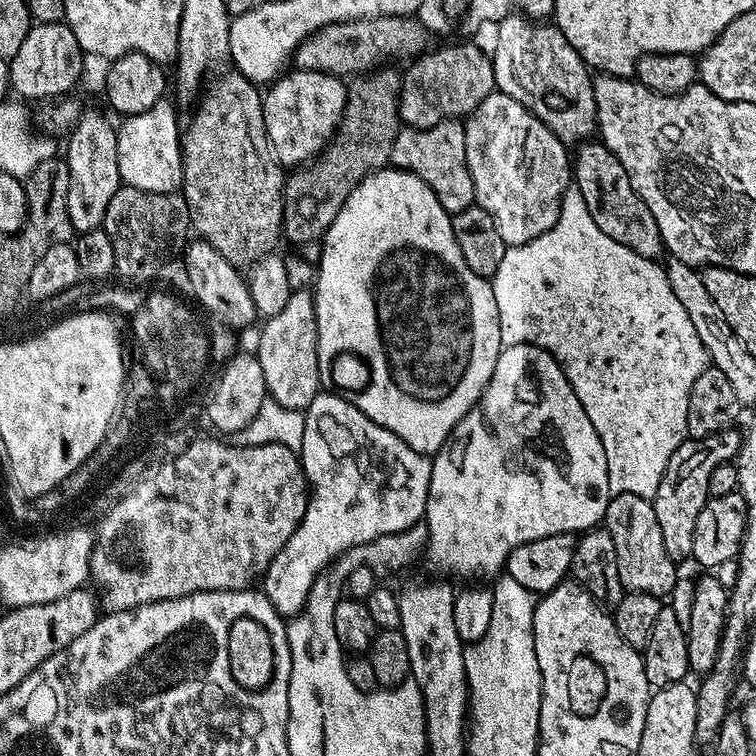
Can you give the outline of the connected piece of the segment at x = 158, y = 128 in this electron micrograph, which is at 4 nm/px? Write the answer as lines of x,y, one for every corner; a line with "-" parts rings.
165,98
150,110
127,117
119,125
118,170
127,187
143,192
175,192
184,183
184,153
180,151
181,121
176,121
176,108

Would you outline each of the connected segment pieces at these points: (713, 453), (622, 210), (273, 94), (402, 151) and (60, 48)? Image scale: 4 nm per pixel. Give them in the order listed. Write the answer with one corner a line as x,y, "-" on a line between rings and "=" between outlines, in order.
731,427
719,432
717,436
707,436
701,440
685,439
678,450
674,450
666,466
666,474
662,474
662,482
652,505
658,514
658,526
662,526
662,542
666,545
666,554
670,554
672,560
683,562
692,555
695,523
704,503
709,499
710,474
714,474
718,466
735,461
740,452
742,436
736,431
735,427
=
602,142
592,143
581,143
574,152
574,187
582,190
582,202
586,202
590,218
594,218
602,234
610,234
614,242
630,246
634,254
659,257
662,241
658,222
654,222
654,214
650,214
650,206
646,206
634,186
630,186
630,178
615,154
=
292,70
289,76
281,75
263,93
268,143
271,144
273,153
281,165
299,165
315,157
324,145
331,141
332,133
340,125
347,97
348,90
341,77
331,76
328,72
299,70
=
459,119
443,120
429,128
401,127
394,138
390,164
402,172
422,178
422,182
434,190
440,205
450,214
476,204
474,178
470,178
470,166
466,162
466,134
=
67,23
36,24
29,28
18,54
8,60
8,82
13,93
25,101
44,100
47,96
60,98
80,80
84,72
86,54
81,50
78,38
74,38

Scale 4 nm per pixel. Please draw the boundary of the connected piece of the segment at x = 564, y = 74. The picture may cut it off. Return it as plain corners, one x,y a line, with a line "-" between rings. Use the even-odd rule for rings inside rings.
509,14
505,20
495,25
494,32
496,49
491,49
490,55
498,91
522,102
522,106
533,112
565,146
576,146
587,141
591,137
588,135
597,131
596,103
592,89
594,76
578,50
566,42
555,23
530,20
523,14

